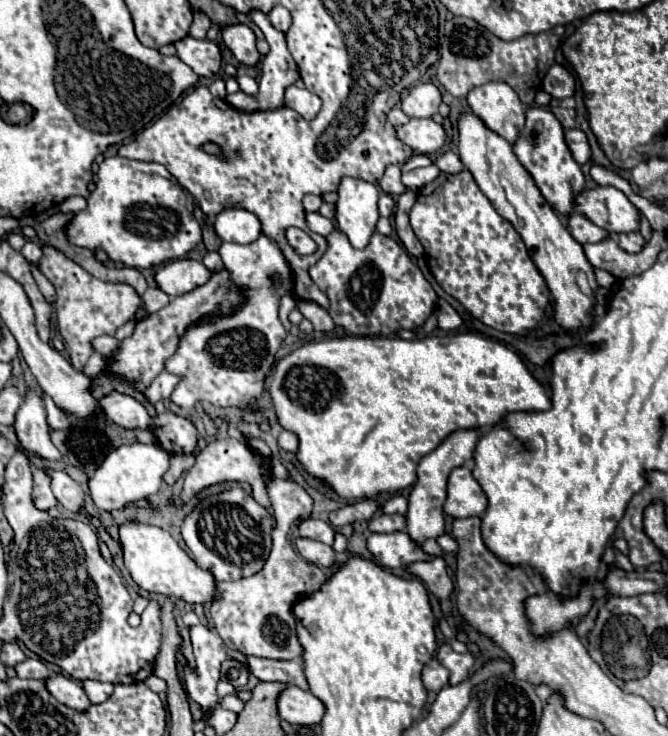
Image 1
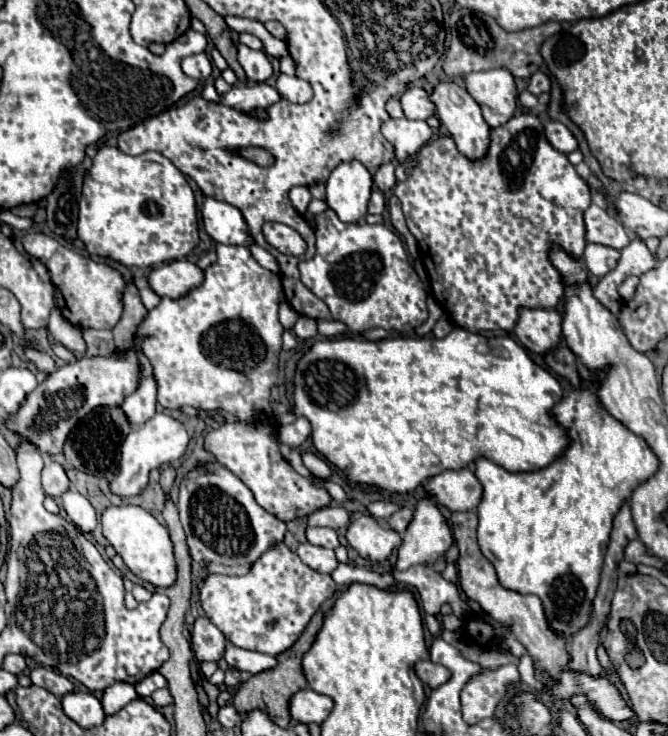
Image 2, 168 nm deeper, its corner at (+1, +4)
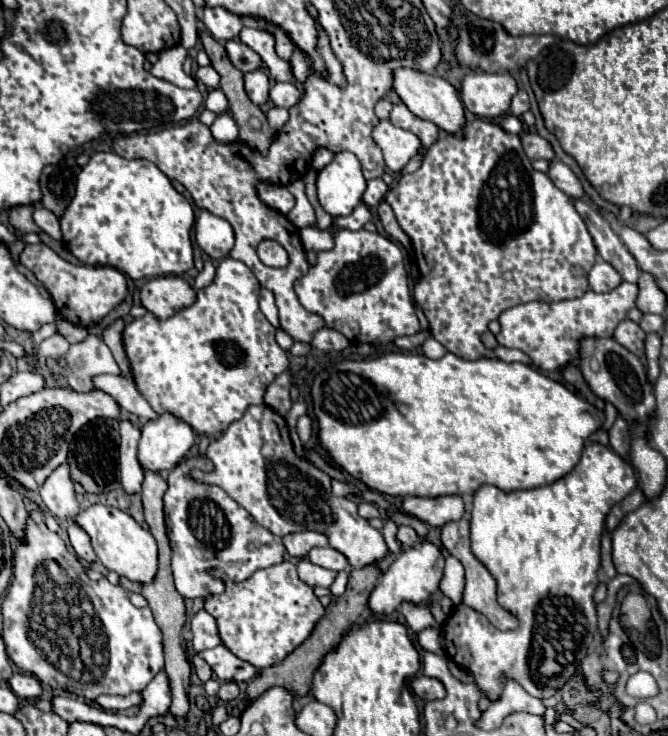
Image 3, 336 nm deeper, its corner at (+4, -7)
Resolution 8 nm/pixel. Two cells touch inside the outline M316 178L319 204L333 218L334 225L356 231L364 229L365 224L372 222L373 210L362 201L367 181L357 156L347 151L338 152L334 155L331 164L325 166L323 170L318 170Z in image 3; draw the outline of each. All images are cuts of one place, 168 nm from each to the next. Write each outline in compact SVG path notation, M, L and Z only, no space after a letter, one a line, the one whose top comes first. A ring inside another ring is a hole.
M338 152L331 164L318 170L319 204L331 218L349 216L359 206L367 187L362 166L351 152Z
M361 201L349 216L334 218L333 222L334 225L340 225L340 228L356 231L364 229L365 224L372 222L373 217L373 210Z

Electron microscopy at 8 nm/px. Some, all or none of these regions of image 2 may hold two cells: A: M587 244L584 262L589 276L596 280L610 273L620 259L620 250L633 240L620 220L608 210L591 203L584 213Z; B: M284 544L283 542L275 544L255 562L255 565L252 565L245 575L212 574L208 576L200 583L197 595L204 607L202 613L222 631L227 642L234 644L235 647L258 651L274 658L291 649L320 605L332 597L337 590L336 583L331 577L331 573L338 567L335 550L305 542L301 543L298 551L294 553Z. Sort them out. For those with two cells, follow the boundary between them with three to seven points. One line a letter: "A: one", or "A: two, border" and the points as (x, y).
A: two, border (587, 244), (594, 242), (612, 246), (619, 251)
B: two, border (296, 552), (297, 556), (311, 568), (317, 572), (330, 575)

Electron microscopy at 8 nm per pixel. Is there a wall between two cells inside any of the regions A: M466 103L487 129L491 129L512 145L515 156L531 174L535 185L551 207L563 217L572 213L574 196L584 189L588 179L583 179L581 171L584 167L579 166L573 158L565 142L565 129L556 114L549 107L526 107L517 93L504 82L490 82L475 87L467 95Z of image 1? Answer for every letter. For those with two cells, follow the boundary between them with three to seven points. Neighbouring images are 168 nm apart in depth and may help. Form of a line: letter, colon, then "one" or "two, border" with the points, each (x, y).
A: two, border (527, 107), (525, 109), (524, 126), (512, 146)

